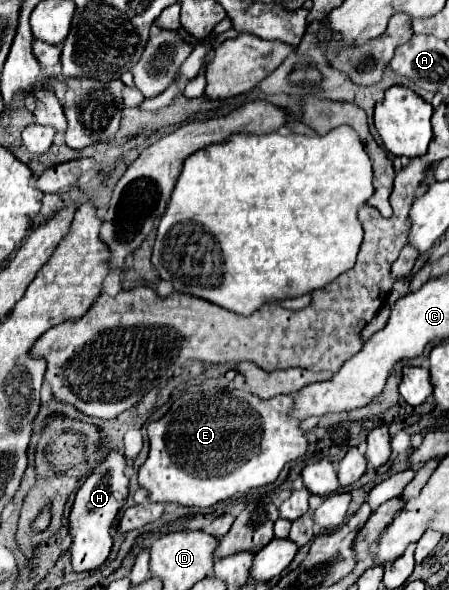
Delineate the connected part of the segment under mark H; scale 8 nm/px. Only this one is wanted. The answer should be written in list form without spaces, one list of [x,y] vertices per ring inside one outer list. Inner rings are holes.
[[[111,451],[95,469],[93,473],[85,479],[85,483],[79,487],[75,495],[75,503],[69,515],[71,523],[71,535],[73,535],[73,545],[71,545],[71,563],[73,571],[83,573],[83,571],[95,571],[105,563],[105,559],[111,553],[113,539],[109,535],[109,529],[115,521],[117,511],[121,509],[123,501],[127,499],[127,487],[129,479],[125,475],[127,461],[119,451]]]

